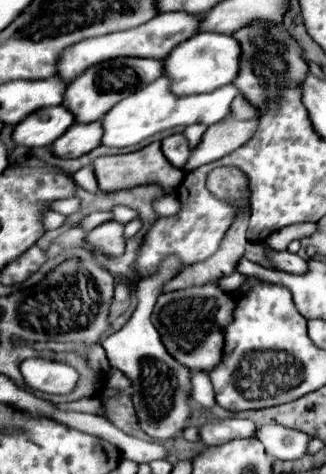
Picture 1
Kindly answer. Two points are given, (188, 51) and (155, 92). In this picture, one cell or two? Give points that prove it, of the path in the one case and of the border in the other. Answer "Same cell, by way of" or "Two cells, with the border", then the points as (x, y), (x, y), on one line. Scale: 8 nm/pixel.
Two cells, with the border (163, 76), (169, 79), (169, 90), (174, 95), (184, 97), (211, 93), (217, 88), (232, 84)

